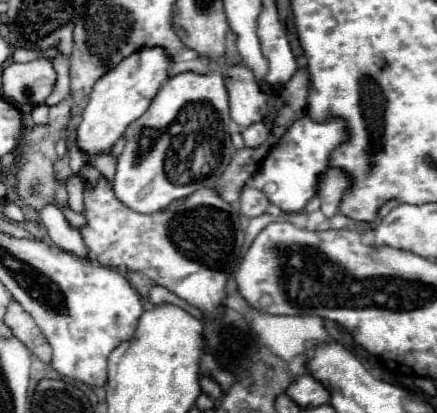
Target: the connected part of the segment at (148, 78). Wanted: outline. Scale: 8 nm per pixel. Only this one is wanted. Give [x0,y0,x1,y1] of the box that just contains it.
[77,48,171,156]

